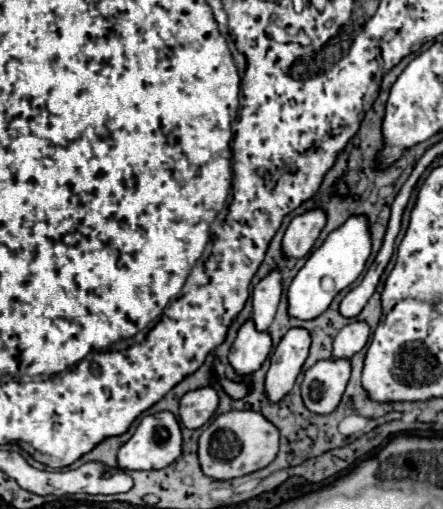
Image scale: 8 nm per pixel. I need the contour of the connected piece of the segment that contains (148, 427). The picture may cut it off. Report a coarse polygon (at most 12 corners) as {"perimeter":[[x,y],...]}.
{"perimeter":[[172,412],[148,414],[118,450],[124,470],[170,466],[182,452]]}

